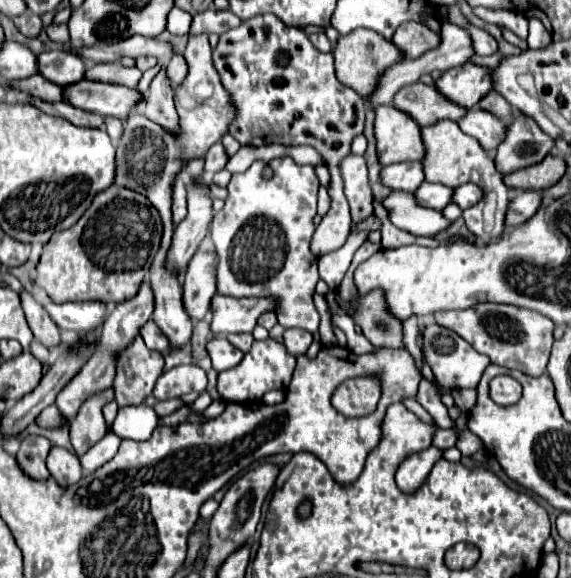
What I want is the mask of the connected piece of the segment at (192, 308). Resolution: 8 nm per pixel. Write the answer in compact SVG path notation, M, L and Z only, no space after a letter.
M198 250L188 264L184 278L184 308L194 322L202 320L216 294L216 252Z

